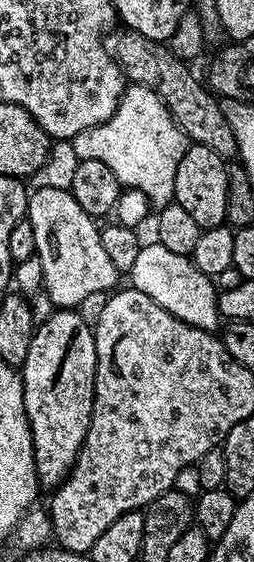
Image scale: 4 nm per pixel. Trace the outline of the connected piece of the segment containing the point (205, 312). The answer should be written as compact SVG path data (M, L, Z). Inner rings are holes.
M151 240L137 252L137 261L129 271L129 278L134 289L145 292L154 303L160 304L183 323L212 332L218 329L221 315L216 283L210 275L197 269L188 255L172 252L158 240Z

